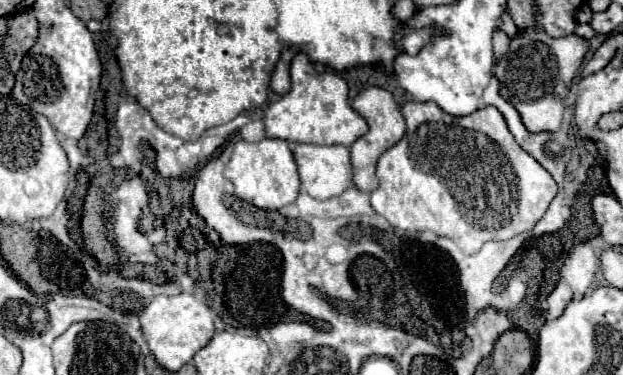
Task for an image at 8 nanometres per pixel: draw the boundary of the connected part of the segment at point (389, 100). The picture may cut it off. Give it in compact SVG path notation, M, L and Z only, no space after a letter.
M367 87L363 89L355 99L353 99L353 109L369 123L369 133L359 137L353 145L351 145L351 163L353 163L353 181L357 185L357 189L367 191L369 193L369 203L371 205L371 191L377 187L377 175L375 175L375 167L377 161L381 157L381 153L385 153L389 147L393 147L403 135L405 135L405 119L393 99L393 95L383 89L383 87Z

